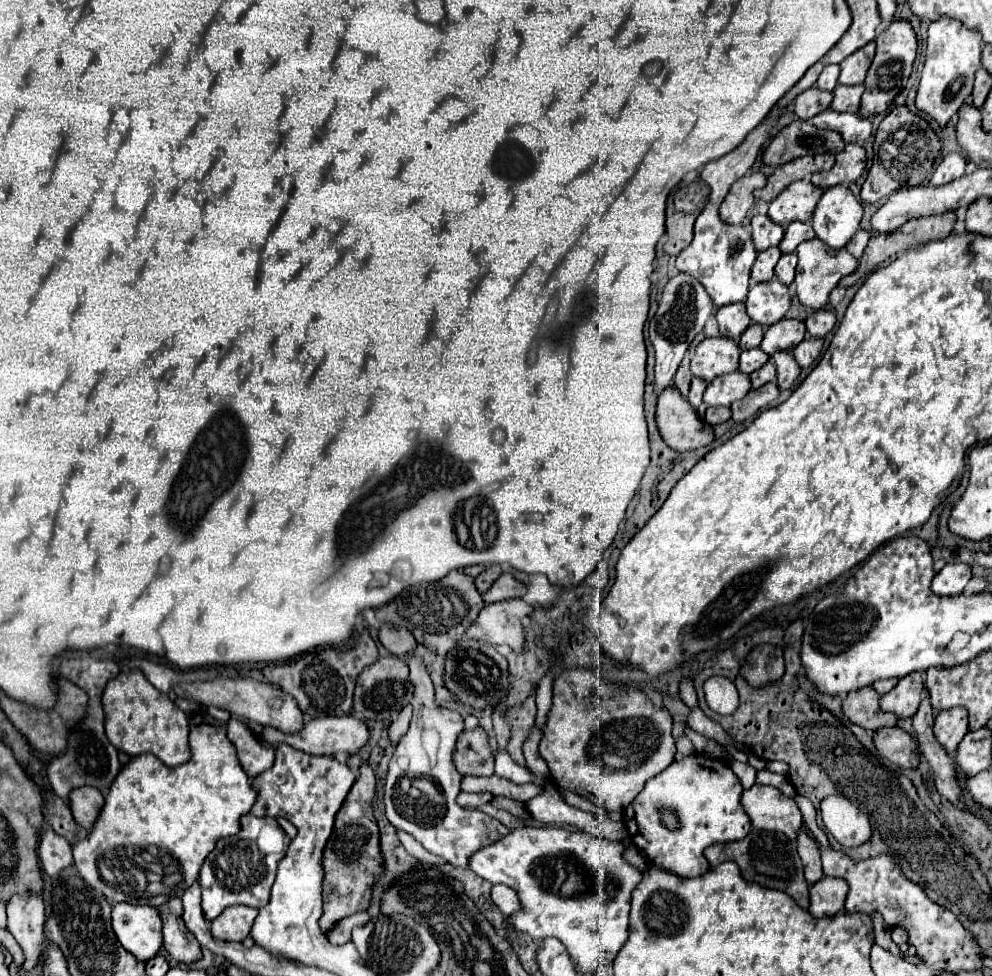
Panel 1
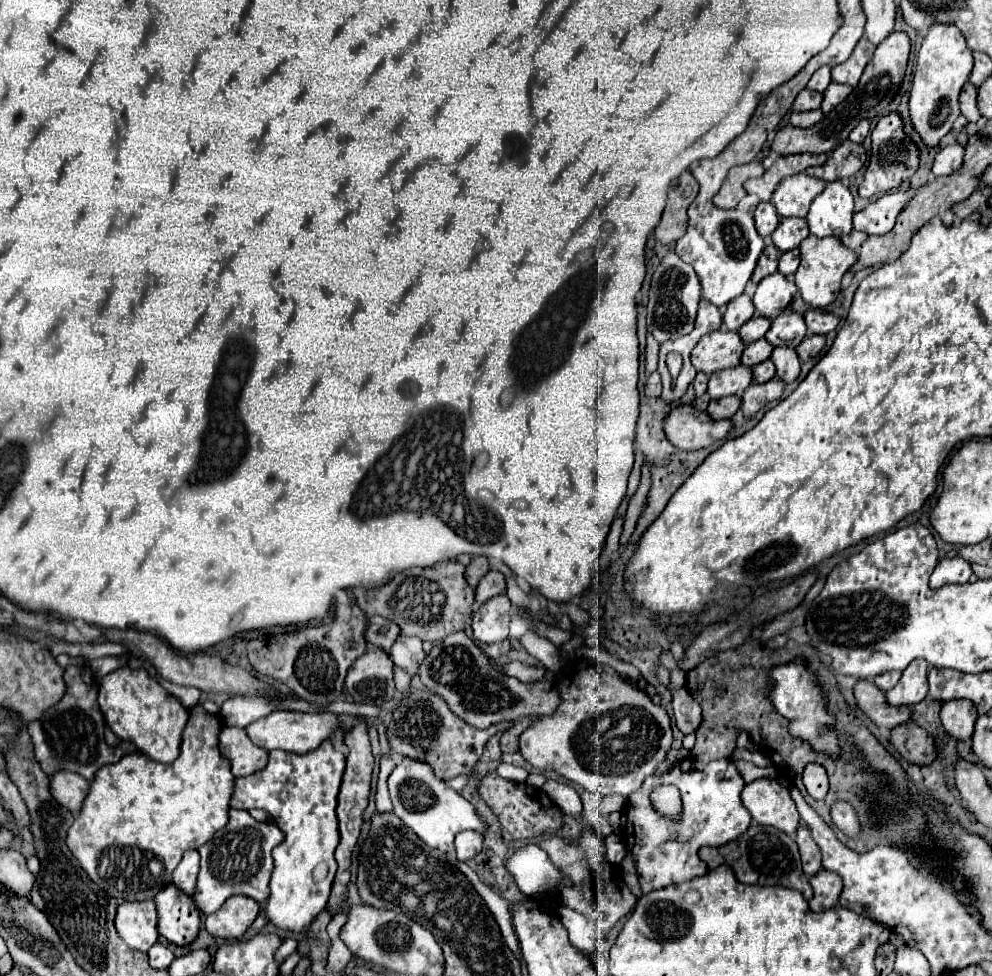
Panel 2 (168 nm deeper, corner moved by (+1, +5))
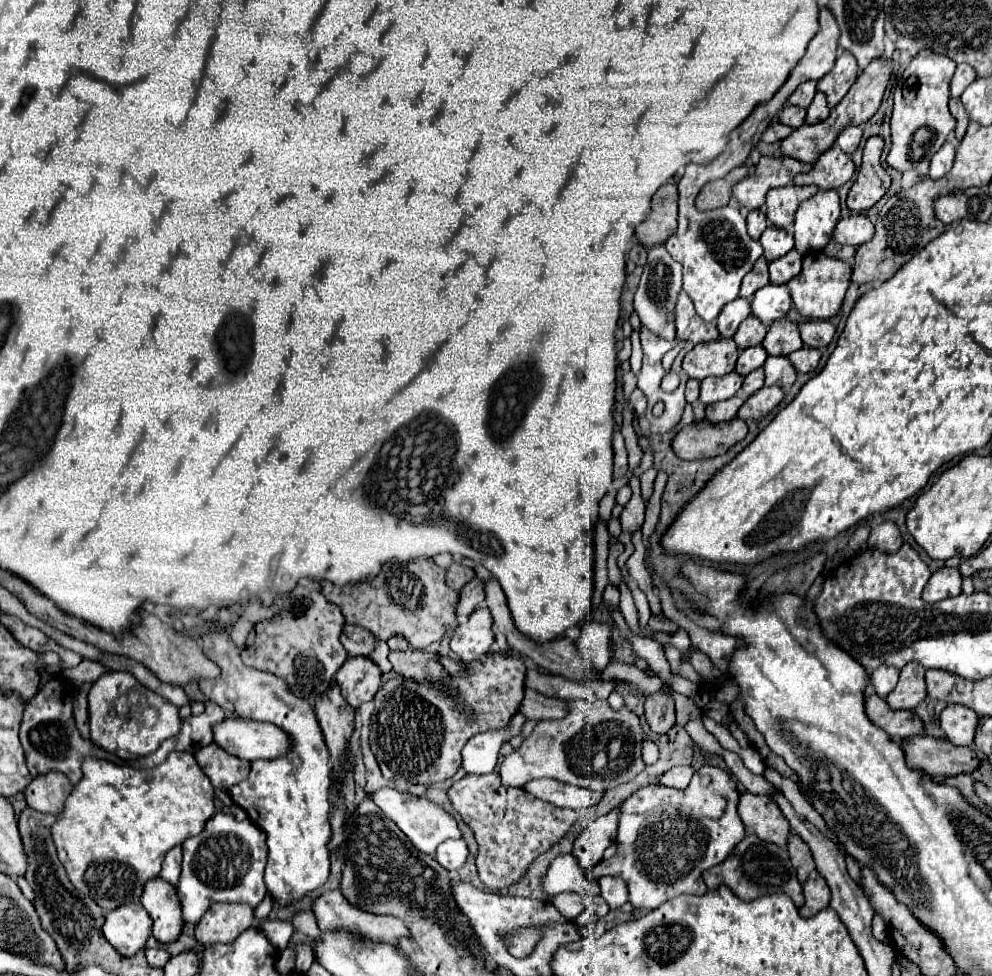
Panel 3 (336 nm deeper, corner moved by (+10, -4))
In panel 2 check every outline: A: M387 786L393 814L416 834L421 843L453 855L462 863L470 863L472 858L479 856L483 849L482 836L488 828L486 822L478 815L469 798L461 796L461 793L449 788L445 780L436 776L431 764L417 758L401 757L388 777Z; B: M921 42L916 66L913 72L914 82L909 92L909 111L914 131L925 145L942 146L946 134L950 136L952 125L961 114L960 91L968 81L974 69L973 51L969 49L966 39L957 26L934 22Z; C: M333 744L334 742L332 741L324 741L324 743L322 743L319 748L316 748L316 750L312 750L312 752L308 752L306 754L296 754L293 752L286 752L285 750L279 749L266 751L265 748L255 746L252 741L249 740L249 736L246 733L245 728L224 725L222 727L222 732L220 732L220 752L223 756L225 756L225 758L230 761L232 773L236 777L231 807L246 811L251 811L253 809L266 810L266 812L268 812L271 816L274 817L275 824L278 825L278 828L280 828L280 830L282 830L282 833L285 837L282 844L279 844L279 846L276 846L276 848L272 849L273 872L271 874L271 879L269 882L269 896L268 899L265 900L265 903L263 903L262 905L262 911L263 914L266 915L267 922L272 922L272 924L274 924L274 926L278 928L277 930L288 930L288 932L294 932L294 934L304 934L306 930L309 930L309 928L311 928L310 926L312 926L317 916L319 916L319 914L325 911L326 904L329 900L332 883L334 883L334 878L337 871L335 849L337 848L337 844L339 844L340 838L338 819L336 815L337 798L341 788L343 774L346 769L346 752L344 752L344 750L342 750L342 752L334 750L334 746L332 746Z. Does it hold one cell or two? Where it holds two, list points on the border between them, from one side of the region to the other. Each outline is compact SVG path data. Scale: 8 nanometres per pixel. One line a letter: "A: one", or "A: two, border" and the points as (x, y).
A: two, border (482, 835), (473, 830), (461, 831), (454, 839), (453, 855)
B: one
C: two, border (269, 751), (268, 761), (262, 769), (248, 775), (236, 777)

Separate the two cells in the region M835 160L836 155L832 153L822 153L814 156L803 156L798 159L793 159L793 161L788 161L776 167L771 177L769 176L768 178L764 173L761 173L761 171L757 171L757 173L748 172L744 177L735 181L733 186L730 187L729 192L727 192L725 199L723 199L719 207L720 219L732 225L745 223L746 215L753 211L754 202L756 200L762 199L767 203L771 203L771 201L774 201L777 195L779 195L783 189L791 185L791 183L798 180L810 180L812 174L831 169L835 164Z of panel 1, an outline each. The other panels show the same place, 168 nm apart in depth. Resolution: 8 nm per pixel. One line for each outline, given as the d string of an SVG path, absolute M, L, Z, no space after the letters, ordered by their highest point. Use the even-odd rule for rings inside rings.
M822 153L814 156L803 156L788 161L776 167L771 177L767 179L765 187L753 192L754 199L771 203L791 183L798 180L810 180L812 174L831 169L835 164L836 155Z
M750 171L735 181L719 207L720 219L732 225L745 223L746 215L753 211L755 205L753 192L765 187L767 179L761 171Z

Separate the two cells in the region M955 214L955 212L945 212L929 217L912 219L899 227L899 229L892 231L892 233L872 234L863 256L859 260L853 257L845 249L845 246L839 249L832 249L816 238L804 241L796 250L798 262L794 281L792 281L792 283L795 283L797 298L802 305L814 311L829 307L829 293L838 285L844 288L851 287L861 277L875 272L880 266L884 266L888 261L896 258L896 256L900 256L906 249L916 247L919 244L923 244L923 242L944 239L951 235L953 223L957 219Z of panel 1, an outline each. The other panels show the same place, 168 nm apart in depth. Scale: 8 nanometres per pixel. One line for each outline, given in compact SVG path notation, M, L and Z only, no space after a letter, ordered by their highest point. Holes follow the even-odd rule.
M945 212L929 217L912 219L899 227L899 229L892 231L892 233L883 233L880 235L872 234L872 237L863 252L863 256L858 260L859 266L857 267L857 270L851 273L851 275L843 277L838 285L844 288L851 287L855 285L861 277L865 277L865 275L867 276L868 274L875 272L880 266L884 266L888 261L896 258L896 256L900 256L906 249L916 247L919 244L923 244L923 242L944 239L948 235L951 235L953 223L955 223L957 219L957 215L955 214L955 212Z
M816 238L804 241L800 247L797 247L796 254L798 262L792 281L795 283L796 296L802 305L814 311L829 307L829 293L838 286L843 277L851 275L859 266L857 258L853 257L845 246L832 249Z

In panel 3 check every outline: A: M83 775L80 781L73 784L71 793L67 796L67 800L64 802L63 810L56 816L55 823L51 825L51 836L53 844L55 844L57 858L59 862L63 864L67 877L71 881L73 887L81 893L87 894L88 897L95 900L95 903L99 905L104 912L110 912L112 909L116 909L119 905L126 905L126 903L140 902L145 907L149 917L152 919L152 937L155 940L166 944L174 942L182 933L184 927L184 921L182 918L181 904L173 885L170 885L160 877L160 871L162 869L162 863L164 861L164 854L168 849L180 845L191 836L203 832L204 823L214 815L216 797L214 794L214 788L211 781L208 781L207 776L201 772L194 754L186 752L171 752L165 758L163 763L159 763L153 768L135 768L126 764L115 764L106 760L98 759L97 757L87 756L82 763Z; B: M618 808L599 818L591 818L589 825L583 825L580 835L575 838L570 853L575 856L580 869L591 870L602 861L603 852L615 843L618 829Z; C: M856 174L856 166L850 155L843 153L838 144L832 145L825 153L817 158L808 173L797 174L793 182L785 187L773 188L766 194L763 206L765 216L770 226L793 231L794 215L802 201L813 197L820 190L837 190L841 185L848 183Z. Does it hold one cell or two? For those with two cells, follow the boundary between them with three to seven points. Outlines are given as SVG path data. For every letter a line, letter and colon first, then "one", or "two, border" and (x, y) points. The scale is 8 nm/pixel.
A: two, border (159, 876), (151, 877), (142, 885), (140, 901)
B: one
C: two, border (792, 184), (813, 184), (819, 190)

